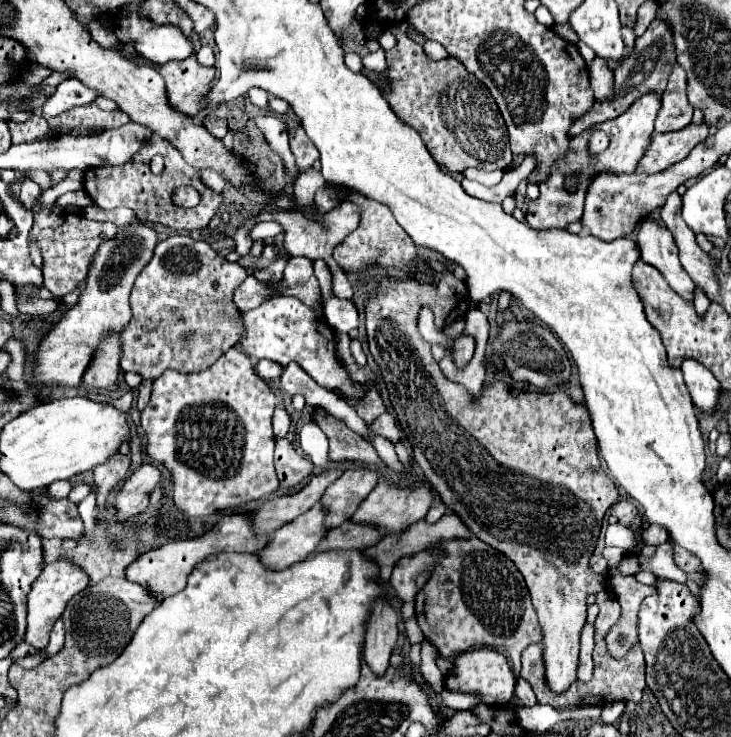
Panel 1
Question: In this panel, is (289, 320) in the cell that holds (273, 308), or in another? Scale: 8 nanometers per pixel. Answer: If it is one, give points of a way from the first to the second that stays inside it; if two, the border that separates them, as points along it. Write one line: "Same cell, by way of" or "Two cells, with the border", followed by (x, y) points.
Same cell, by way of (292, 317)

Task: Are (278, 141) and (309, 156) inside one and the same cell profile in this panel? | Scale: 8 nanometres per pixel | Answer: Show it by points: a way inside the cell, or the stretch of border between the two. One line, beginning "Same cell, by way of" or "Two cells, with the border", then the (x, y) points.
Two cells, with the border (290, 127), (289, 146), (290, 151), (294, 156), (295, 164), (298, 168), (298, 173)

